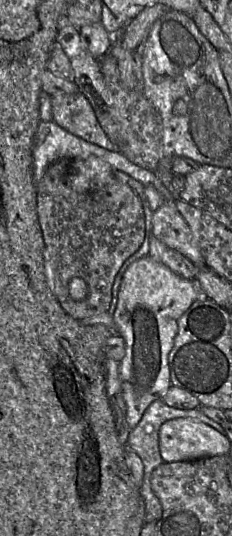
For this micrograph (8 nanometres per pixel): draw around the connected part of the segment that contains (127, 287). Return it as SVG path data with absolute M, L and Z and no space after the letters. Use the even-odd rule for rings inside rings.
M149 256L136 260L125 271L113 314L113 333L121 335L125 341L125 356L120 361L119 373L131 430L151 403L161 399L172 386L168 356L178 332L178 320L201 295L195 281L180 277Z

